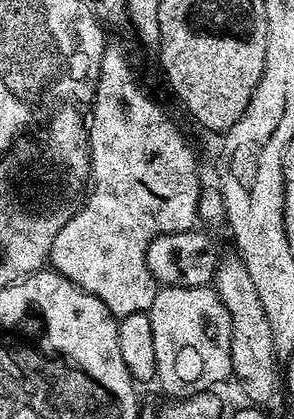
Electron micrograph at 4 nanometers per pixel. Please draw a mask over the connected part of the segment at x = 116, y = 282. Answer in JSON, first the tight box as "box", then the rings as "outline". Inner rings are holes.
{"box":[50,43,200,318],"outline":[[[109,43],[105,47],[100,63],[100,73],[94,85],[94,96],[95,92],[96,101],[92,104],[92,120],[90,116],[90,123],[88,124],[88,148],[92,151],[90,187],[84,197],[84,203],[80,205],[80,209],[76,211],[74,218],[70,218],[70,222],[66,222],[66,226],[62,226],[62,230],[58,230],[58,238],[54,238],[50,264],[61,276],[65,276],[70,282],[77,284],[84,292],[94,294],[94,298],[101,300],[112,311],[113,316],[123,318],[130,314],[147,312],[156,297],[158,285],[155,278],[150,274],[146,262],[150,242],[154,242],[156,236],[163,236],[166,232],[191,232],[197,227],[196,207],[200,204],[200,172],[196,169],[195,150],[184,141],[179,126],[168,117],[167,110],[140,85],[140,80],[136,77],[136,72],[132,69],[132,64],[128,61],[128,56],[124,53],[122,45]]]}

